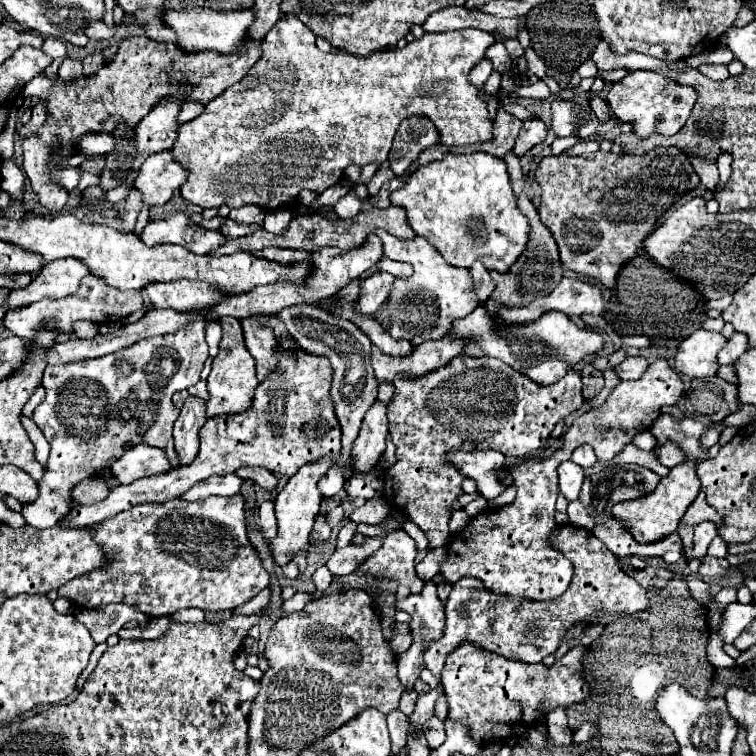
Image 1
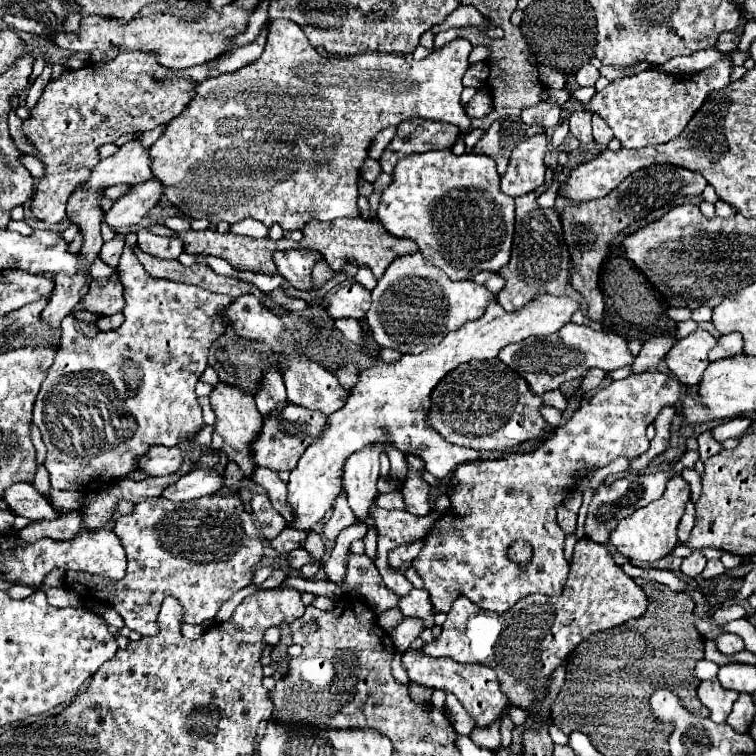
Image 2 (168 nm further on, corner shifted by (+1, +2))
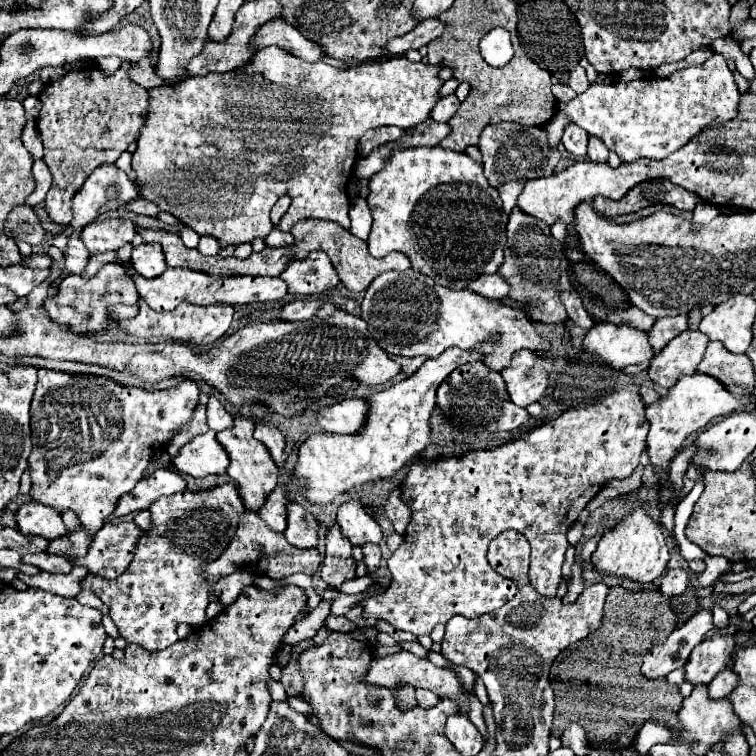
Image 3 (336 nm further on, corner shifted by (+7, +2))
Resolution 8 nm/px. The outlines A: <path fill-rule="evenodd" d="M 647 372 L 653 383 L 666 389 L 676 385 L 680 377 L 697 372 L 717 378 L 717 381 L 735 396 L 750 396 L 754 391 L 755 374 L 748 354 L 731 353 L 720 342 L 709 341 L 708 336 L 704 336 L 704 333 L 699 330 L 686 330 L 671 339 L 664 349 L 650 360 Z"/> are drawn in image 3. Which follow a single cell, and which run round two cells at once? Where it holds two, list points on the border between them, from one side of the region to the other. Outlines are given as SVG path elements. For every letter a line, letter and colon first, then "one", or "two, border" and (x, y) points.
A: two, border (709, 341), (704, 348), (702, 358), (697, 364), (697, 371)

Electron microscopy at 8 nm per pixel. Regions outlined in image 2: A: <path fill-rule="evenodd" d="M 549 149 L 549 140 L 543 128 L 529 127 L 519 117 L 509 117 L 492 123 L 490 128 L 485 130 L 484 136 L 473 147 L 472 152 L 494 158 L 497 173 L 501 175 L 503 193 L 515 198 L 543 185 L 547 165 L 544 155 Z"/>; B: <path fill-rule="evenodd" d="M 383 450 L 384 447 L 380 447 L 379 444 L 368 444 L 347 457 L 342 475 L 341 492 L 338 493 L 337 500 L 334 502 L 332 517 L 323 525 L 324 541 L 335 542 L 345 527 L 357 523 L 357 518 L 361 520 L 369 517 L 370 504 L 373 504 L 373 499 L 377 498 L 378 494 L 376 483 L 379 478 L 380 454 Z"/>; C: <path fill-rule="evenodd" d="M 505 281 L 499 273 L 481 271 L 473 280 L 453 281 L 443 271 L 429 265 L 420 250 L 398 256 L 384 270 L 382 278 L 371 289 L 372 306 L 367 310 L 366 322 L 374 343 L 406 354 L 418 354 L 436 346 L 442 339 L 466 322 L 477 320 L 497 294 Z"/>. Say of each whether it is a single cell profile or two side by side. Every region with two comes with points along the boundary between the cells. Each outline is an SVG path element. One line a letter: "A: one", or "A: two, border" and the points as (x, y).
A: two, border (543, 131), (538, 131), (526, 137), (512, 150), (507, 167), (501, 176)
B: two, border (344, 485), (347, 503), (350, 510), (357, 517)
C: two, border (472, 280), (482, 284), (496, 295)

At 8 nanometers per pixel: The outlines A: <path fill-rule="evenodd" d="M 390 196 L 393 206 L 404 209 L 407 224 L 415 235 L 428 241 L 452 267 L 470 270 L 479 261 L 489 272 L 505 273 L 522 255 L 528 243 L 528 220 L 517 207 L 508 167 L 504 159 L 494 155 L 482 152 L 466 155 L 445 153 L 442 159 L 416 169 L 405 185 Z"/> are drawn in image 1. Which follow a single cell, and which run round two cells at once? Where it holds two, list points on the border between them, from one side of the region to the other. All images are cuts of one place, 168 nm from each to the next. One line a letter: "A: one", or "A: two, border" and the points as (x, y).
A: one

